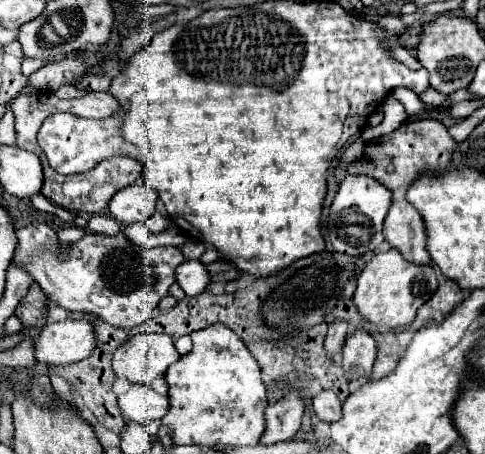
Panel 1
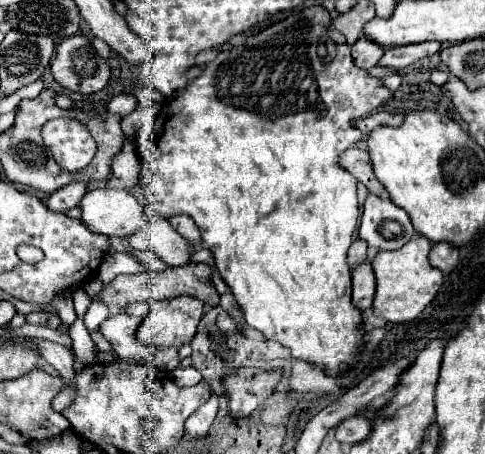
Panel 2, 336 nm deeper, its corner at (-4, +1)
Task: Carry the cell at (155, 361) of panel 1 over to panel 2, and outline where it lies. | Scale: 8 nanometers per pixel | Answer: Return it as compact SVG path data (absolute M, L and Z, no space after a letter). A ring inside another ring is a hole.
M190 296L150 302L150 310L138 328L138 340L156 350L166 346L178 348L194 338L202 316L204 304Z

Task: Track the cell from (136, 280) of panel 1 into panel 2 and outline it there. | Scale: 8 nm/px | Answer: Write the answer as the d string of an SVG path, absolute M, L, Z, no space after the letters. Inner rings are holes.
M116 314L116 316L110 316L106 322L102 322L100 330L122 360L142 362L142 364L150 366L150 364L154 364L156 350L150 346L140 346L138 338L134 338L140 322L142 322L142 318L138 318L138 316Z

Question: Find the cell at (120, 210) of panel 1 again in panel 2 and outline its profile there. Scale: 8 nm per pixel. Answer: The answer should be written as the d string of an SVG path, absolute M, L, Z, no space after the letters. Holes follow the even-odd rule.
M96 188L80 200L82 224L92 234L130 236L144 224L144 206L124 188Z

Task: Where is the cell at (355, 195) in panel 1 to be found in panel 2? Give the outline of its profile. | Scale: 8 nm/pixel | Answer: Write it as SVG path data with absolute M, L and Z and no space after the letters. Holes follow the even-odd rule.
M370 194L364 204L358 234L372 248L396 250L402 248L416 234L416 230L410 224L408 214L392 200Z

